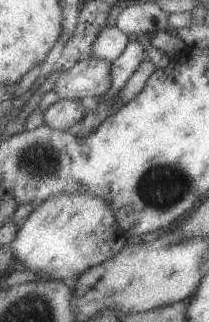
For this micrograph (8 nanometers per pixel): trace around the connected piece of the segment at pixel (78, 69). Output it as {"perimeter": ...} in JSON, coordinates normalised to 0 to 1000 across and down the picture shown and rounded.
{"perimeter":[[[474,177],[383,186],[282,233],[258,280],[330,311],[488,301],[541,273],[541,196]]]}

